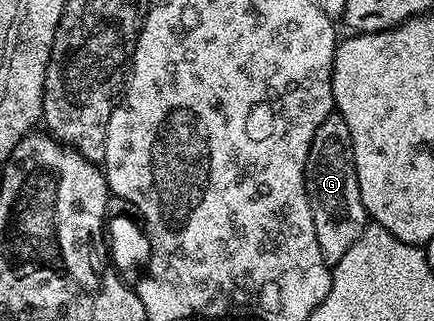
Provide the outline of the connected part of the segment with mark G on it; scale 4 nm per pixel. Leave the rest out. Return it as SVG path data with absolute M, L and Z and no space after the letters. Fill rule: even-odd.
M337 112L321 120L321 128L313 132L313 140L309 144L309 156L305 160L305 188L309 208L313 212L313 228L317 232L317 244L321 248L321 256L327 265L333 268L339 263L341 256L345 256L345 252L353 248L353 244L369 224L367 209L363 207L357 184L349 128Z

